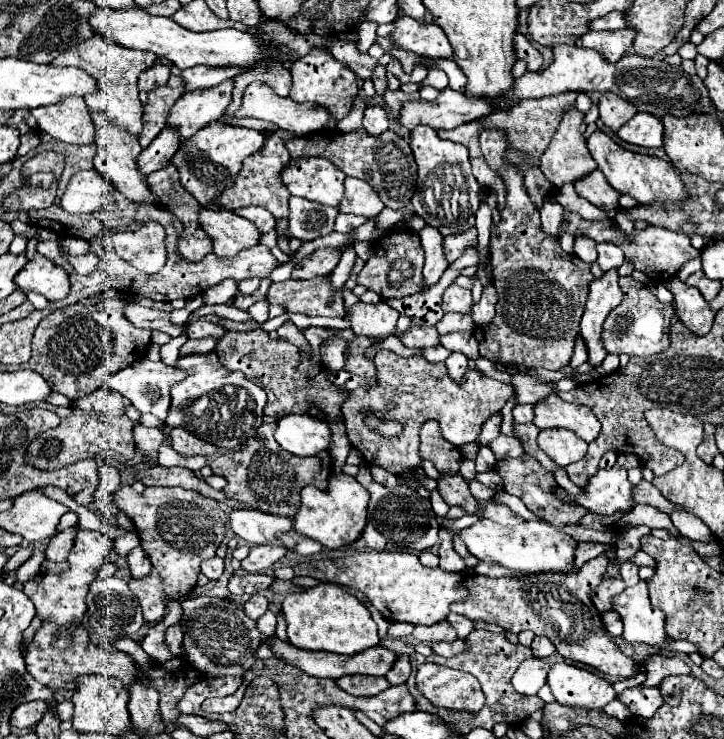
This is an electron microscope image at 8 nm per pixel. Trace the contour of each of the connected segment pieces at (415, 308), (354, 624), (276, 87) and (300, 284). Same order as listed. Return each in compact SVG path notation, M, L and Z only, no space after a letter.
M467 249L457 261L453 261L447 267L443 277L435 285L431 285L431 289L407 295L405 299L399 299L399 301L387 301L387 303L395 305L395 309L401 315L407 315L413 321L413 325L419 325L419 327L437 325L443 317L443 311L441 311L443 291L459 277L463 269L469 265L475 265L475 263L479 263L477 249Z
M319 583L301 593L287 595L283 601L283 617L287 621L287 637L291 645L299 645L299 649L357 655L379 645L377 625L371 619L371 613L357 597L345 593L335 583Z
M271 65L269 69L253 67L253 69L247 69L245 73L234 77L234 81L233 99L225 111L225 114L228 115L233 115L239 110L242 102L243 89L249 83L253 83L253 81L267 83L279 97L287 97L289 95L289 89L291 89L291 73L283 65Z
M355 259L353 271L347 279L347 283L339 289L331 289L331 275L327 277L317 277L317 279L303 279L303 281L295 281L295 279L287 279L283 283L271 283L269 293L267 293L267 301L269 303L277 303L283 305L287 313L303 313L303 315L321 315L321 317L343 317L345 315L345 307L343 307L343 289L353 289L357 285L357 273L361 271L361 267L365 265L363 259Z

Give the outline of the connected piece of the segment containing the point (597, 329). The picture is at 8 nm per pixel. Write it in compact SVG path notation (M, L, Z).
M617 269L605 271L599 279L593 279L589 285L589 297L585 305L585 313L581 319L581 337L589 351L589 363L593 367L601 365L607 351L601 345L601 325L611 309L621 303L619 275Z

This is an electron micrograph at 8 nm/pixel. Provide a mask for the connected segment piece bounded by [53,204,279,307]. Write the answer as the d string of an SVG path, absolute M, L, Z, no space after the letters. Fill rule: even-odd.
M138 204L138 222L145 222L148 220L156 220L165 231L173 231L166 238L166 246L168 251L167 265L155 273L155 275L147 275L139 269L135 269L133 265L129 265L127 261L123 261L121 257L117 257L113 251L101 251L99 253L99 265L97 271L93 271L91 275L71 275L71 295L67 295L63 301L53 303L55 307L65 307L65 305L73 305L83 297L93 295L93 291L121 291L121 293L129 293L129 295L141 295L141 297L149 297L153 301L173 301L173 299L191 299L197 295L203 295L207 289L219 285L225 279L235 279L237 283L243 279L265 279L269 277L269 273L279 267L279 261L275 259L275 255L271 253L269 247L265 245L255 245L251 249L241 251L239 255L231 257L231 259L221 259L215 257L215 253L209 253L207 257L203 257L203 261L183 261L183 257L179 257L177 253L177 243L183 231L183 225L177 221L177 217L173 214L164 212L162 209L157 209L152 205Z

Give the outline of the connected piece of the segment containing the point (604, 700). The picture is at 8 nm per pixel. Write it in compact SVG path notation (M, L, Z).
M555 663L549 669L547 685L555 695L557 703L569 707L587 707L587 709L603 709L609 701L617 697L613 685L603 677L569 665L569 663Z

